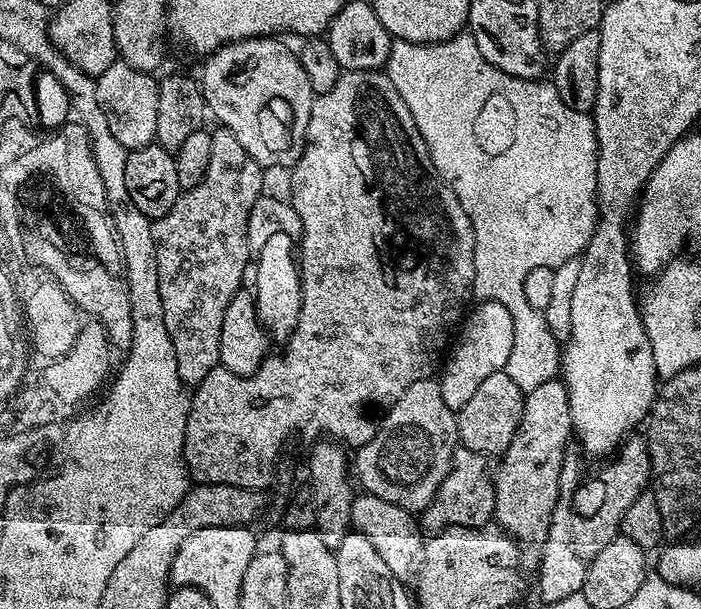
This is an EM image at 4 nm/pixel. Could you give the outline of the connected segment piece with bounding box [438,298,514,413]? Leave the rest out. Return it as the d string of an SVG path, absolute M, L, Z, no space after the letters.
M489 298L483 302L480 305L477 303L465 315L458 328L458 339L450 355L443 361L442 371L438 376L442 399L454 413L459 413L460 408L470 402L470 397L478 391L478 386L482 386L486 378L490 378L490 374L504 371L510 358L510 350L514 346L514 321L510 318L508 309Z

